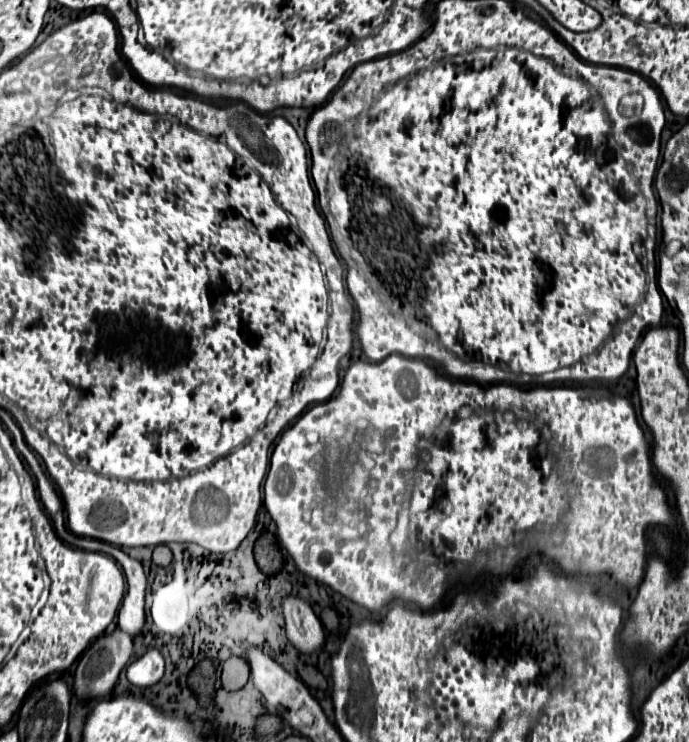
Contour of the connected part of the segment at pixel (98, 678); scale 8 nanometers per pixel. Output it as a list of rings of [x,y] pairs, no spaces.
[[[116,627],[114,631],[108,631],[104,635],[100,635],[80,657],[78,667],[76,667],[76,681],[74,681],[74,691],[80,699],[96,699],[96,697],[104,697],[112,691],[114,683],[118,681],[120,671],[126,667],[128,659],[132,657],[132,637]]]

